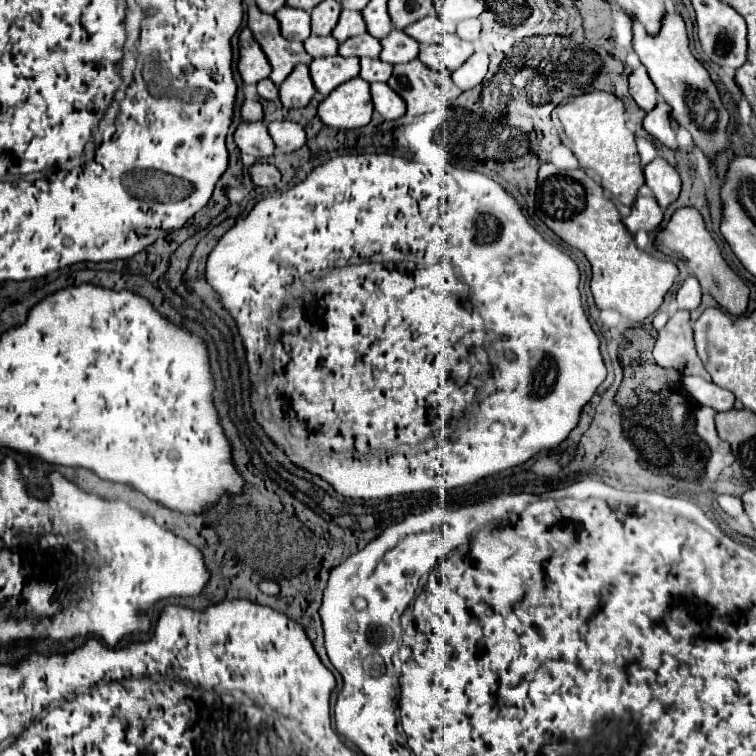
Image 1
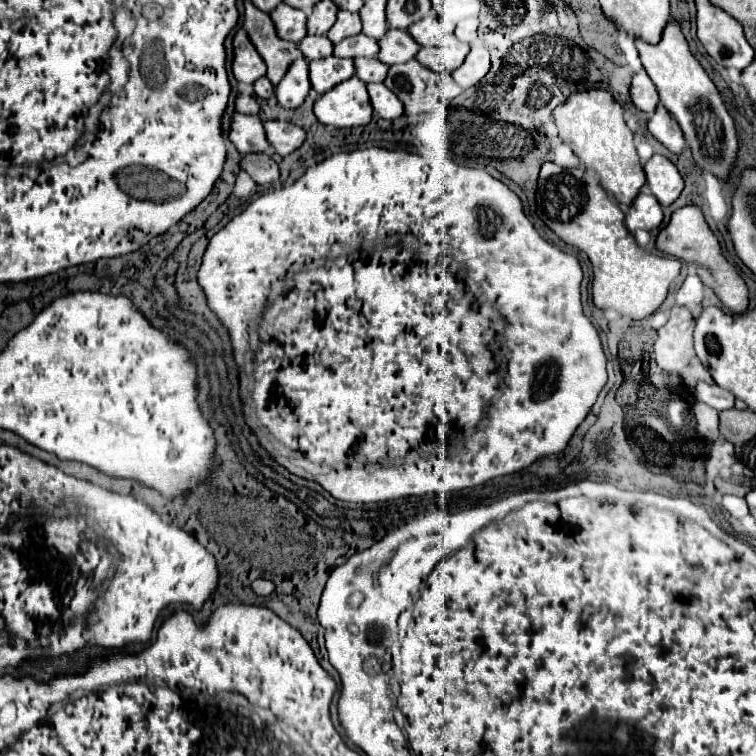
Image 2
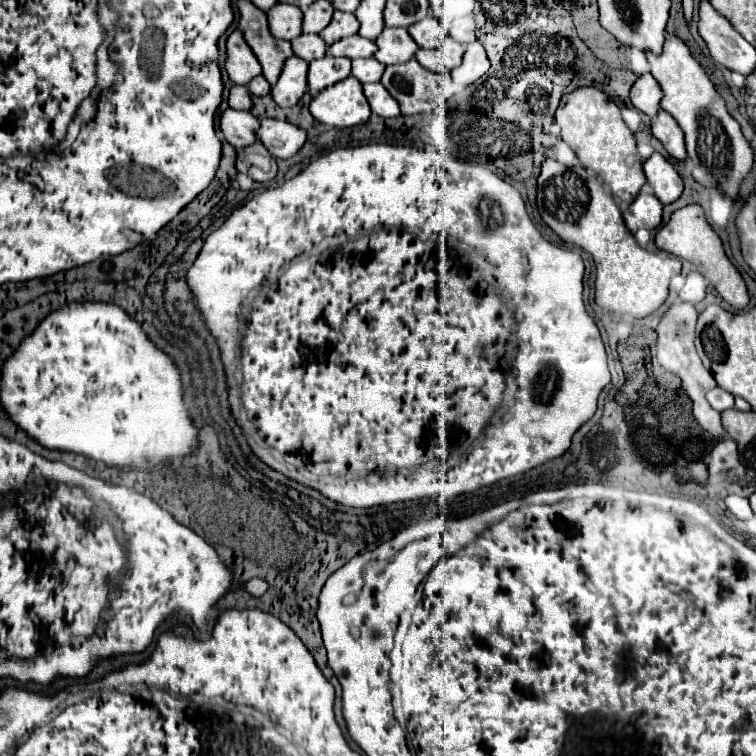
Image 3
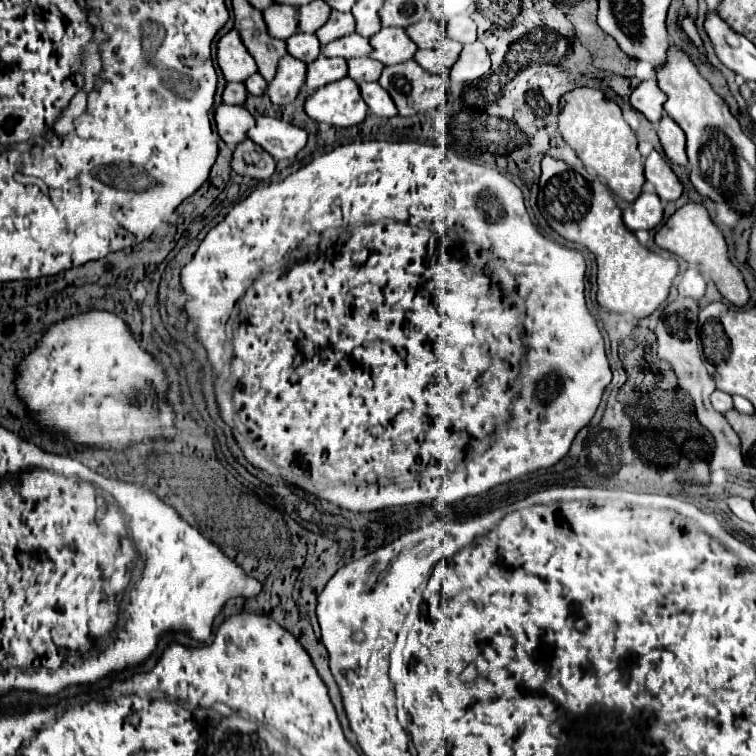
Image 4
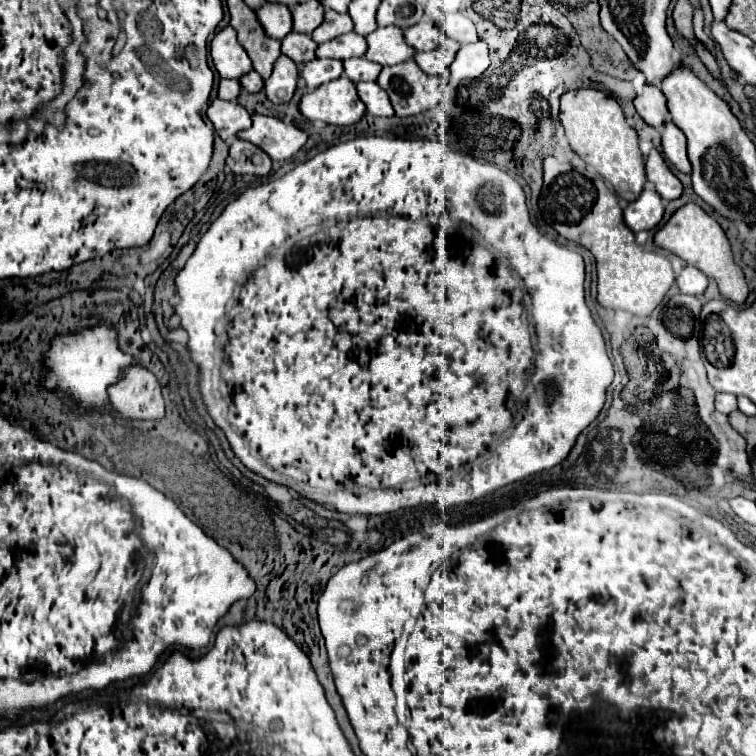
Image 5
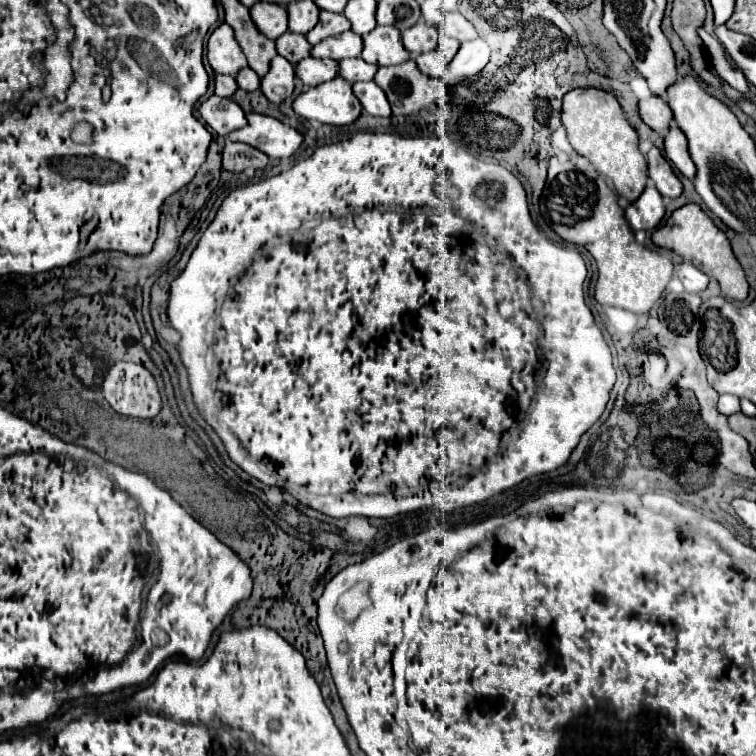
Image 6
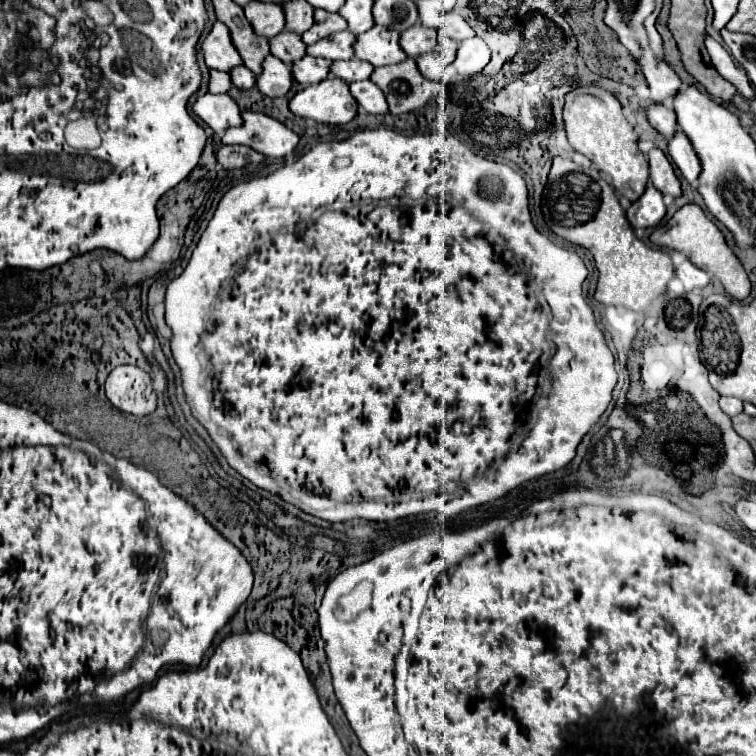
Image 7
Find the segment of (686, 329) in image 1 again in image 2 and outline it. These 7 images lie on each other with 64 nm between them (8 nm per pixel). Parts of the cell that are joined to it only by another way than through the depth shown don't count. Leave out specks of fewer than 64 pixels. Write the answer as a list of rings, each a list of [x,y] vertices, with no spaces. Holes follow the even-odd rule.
[[[674,306],[670,310],[670,318],[664,326],[658,328],[658,338],[654,342],[654,354],[656,354],[656,362],[658,366],[664,370],[664,372],[674,372],[678,374],[686,388],[694,394],[694,386],[698,382],[708,382],[708,384],[714,384],[710,372],[702,366],[702,362],[698,360],[696,352],[694,352],[694,346],[692,346],[692,332],[694,332],[694,318],[692,318],[692,312],[686,308],[686,306]]]

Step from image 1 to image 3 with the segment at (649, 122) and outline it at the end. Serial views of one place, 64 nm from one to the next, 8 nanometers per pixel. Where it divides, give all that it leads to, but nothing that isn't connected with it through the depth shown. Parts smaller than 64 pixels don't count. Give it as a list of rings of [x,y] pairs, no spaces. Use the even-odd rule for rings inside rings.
[[[660,110],[656,120],[652,122],[652,134],[664,144],[666,152],[676,160],[686,160],[686,144],[684,144],[684,132],[676,124],[676,120]]]

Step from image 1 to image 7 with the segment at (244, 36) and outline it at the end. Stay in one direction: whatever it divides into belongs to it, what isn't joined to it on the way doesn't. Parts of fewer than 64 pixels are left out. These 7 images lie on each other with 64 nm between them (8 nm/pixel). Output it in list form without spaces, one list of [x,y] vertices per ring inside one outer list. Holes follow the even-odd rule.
[[[214,22],[212,30],[202,42],[202,56],[208,68],[230,72],[234,66],[240,66],[240,54],[232,48],[232,40],[228,36],[228,28],[224,24]]]

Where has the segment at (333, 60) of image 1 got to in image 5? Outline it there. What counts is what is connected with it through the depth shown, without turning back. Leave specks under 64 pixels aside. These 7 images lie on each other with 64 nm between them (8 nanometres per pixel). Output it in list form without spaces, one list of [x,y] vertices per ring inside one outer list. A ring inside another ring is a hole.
[[[314,58],[300,66],[300,76],[304,78],[308,88],[318,88],[330,80],[336,80],[342,76],[342,62],[340,60],[322,60]]]

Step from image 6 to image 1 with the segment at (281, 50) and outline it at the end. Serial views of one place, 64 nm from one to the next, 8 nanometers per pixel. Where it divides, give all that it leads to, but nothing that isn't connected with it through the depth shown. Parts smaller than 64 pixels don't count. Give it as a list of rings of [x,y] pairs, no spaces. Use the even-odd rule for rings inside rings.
[[[310,36],[304,42],[306,52],[312,58],[322,58],[322,56],[336,56],[338,54],[338,42],[332,36]]]

